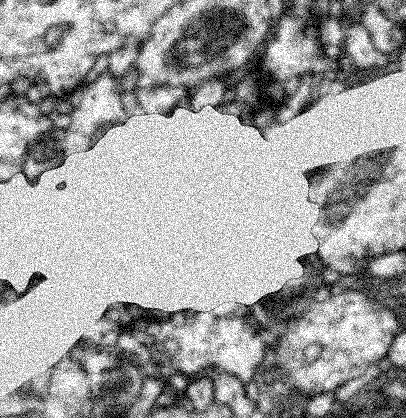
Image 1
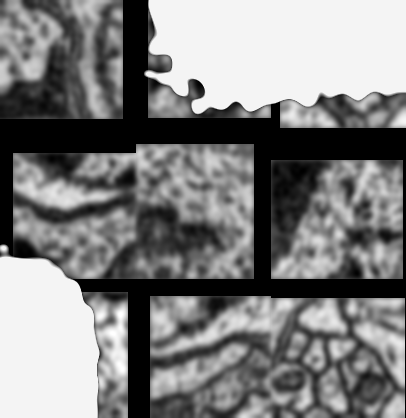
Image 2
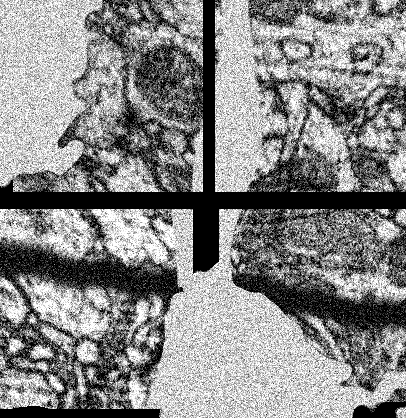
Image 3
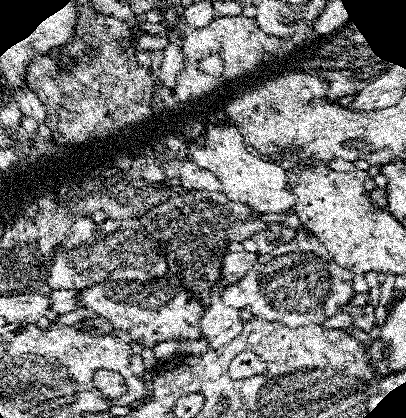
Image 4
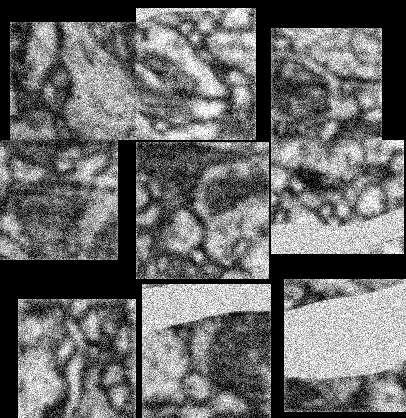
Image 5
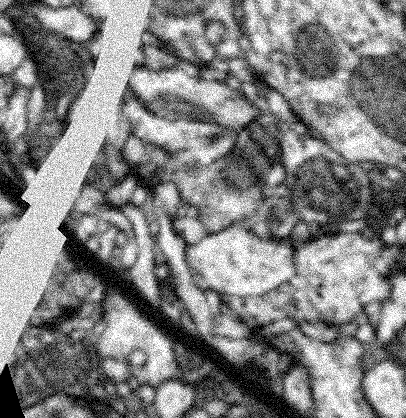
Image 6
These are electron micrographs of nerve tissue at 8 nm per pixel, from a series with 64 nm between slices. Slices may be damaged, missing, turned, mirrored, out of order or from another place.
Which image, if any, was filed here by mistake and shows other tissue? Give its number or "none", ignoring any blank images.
2

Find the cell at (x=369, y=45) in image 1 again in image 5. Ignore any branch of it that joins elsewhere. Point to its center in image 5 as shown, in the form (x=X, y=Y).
(x=42, y=50)

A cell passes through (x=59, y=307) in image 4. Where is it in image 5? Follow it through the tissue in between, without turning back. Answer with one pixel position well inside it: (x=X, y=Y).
(x=240, y=96)

